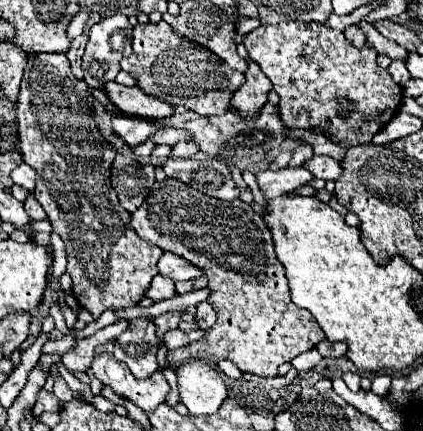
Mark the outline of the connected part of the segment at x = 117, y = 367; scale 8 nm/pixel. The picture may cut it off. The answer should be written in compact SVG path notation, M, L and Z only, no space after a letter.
M95 355L91 369L103 385L111 387L117 395L121 393L145 413L151 413L159 403L165 403L165 397L171 391L163 373L157 371L147 379L135 379L113 355Z

